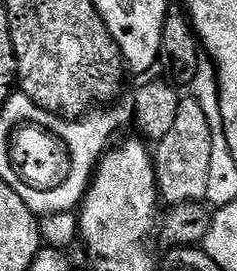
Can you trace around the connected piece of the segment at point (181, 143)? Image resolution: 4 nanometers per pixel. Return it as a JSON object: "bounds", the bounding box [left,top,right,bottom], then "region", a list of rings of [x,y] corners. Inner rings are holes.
{"bounds":[152,95,212,206],"region":[[[186,95],[179,100],[176,107],[176,119],[172,122],[172,128],[168,135],[157,142],[153,150],[152,160],[154,162],[154,178],[158,180],[158,195],[167,206],[183,205],[184,203],[199,203],[206,201],[208,195],[208,170],[212,163],[212,127],[208,127],[208,115],[204,115],[204,107],[193,95]]]}

